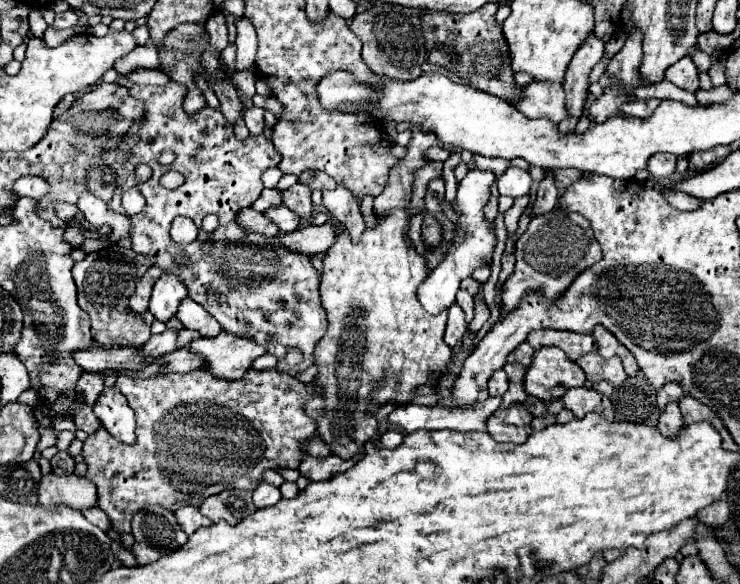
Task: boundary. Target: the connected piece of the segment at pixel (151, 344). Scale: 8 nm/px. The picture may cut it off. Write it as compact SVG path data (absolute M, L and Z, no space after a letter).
M164 330L162 334L154 334L144 346L142 346L142 352L146 358L156 358L156 356L162 356L162 354L168 354L168 352L174 352L178 348L176 340L178 340L178 332L180 330Z

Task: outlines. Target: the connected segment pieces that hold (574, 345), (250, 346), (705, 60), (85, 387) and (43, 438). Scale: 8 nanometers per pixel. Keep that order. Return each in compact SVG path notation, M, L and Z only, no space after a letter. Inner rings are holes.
M550 328L530 332L528 344L532 344L532 348L558 346L568 354L570 360L578 360L580 356L596 350L596 340L592 340L592 334L580 334L570 330L550 330Z
M220 332L214 338L198 338L188 346L192 352L202 356L204 372L222 378L236 380L252 368L252 362L264 354L264 346L258 346L250 338L238 338L230 332Z
M702 50L694 52L694 54L692 54L692 60L694 60L694 64L696 64L696 68L698 68L700 72L708 72L708 70L710 70L712 60L710 60L710 56L708 56L708 54L704 54Z
M84 372L78 380L76 390L80 392L80 396L92 406L96 402L96 398L100 396L100 392L104 390L104 372Z
M40 428L40 442L38 442L38 450L42 452L48 446L56 444L56 432L52 428Z

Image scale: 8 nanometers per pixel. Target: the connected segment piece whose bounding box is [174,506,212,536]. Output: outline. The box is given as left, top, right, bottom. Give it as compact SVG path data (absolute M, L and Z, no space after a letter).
M184 506L184 508L176 510L174 514L176 514L176 520L178 520L178 526L180 526L188 536L194 534L194 532L196 532L198 528L202 528L202 526L210 526L210 524L212 524L212 520L208 520L206 516L202 516L196 506Z

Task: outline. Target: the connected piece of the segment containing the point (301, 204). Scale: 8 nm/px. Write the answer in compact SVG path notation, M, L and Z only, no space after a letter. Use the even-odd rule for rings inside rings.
M296 182L292 188L282 192L284 204L288 204L290 210L294 210L302 218L310 218L312 214L312 200L310 200L310 188Z

